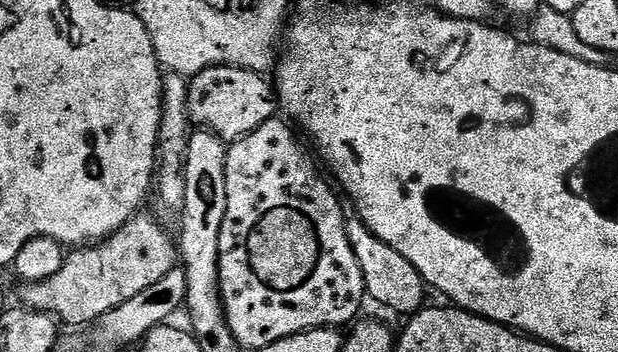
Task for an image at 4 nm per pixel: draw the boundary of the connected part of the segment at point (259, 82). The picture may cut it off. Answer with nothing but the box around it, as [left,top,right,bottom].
[189,68,276,142]

